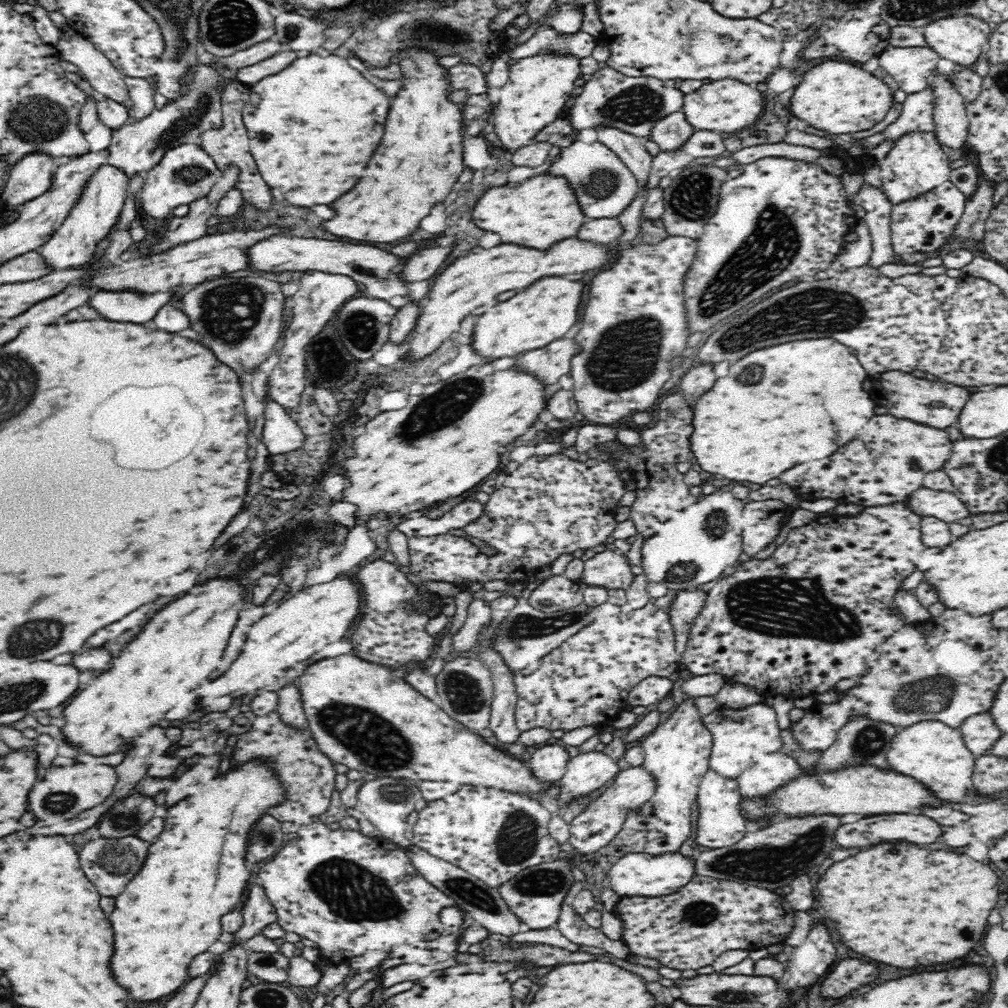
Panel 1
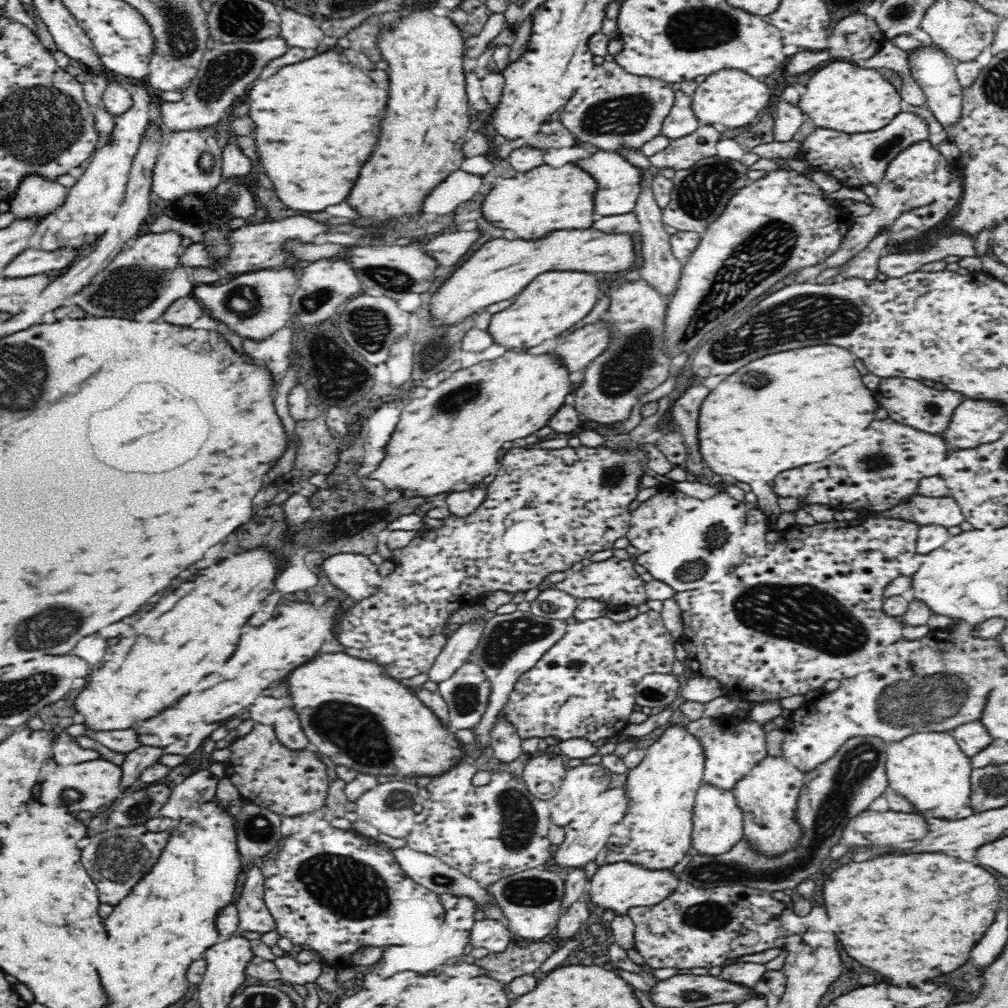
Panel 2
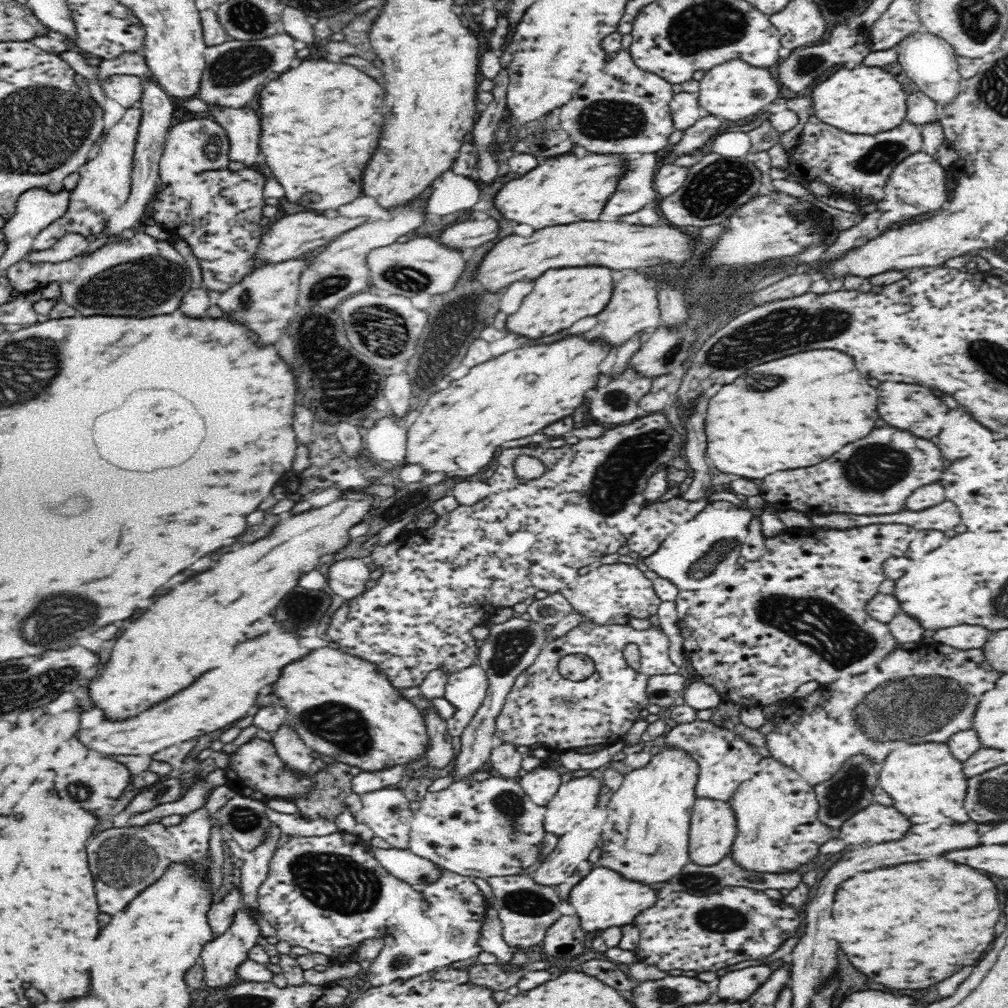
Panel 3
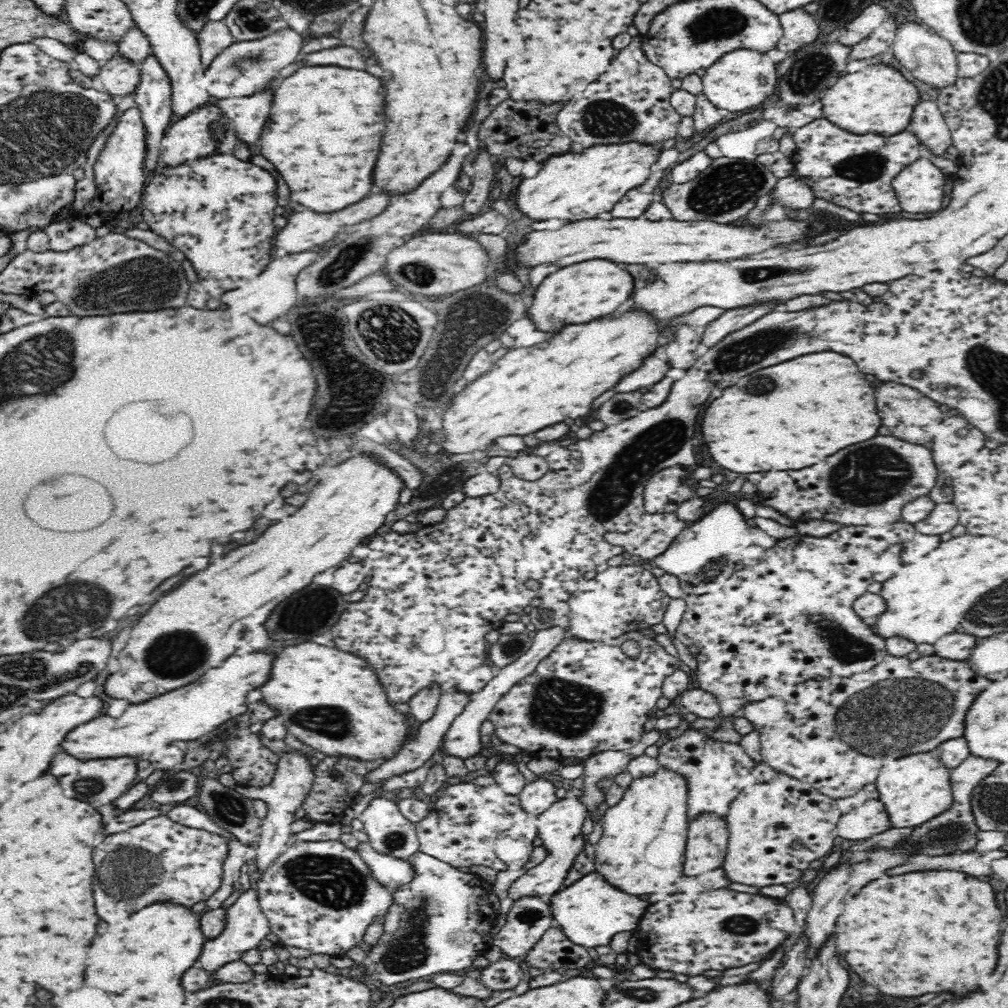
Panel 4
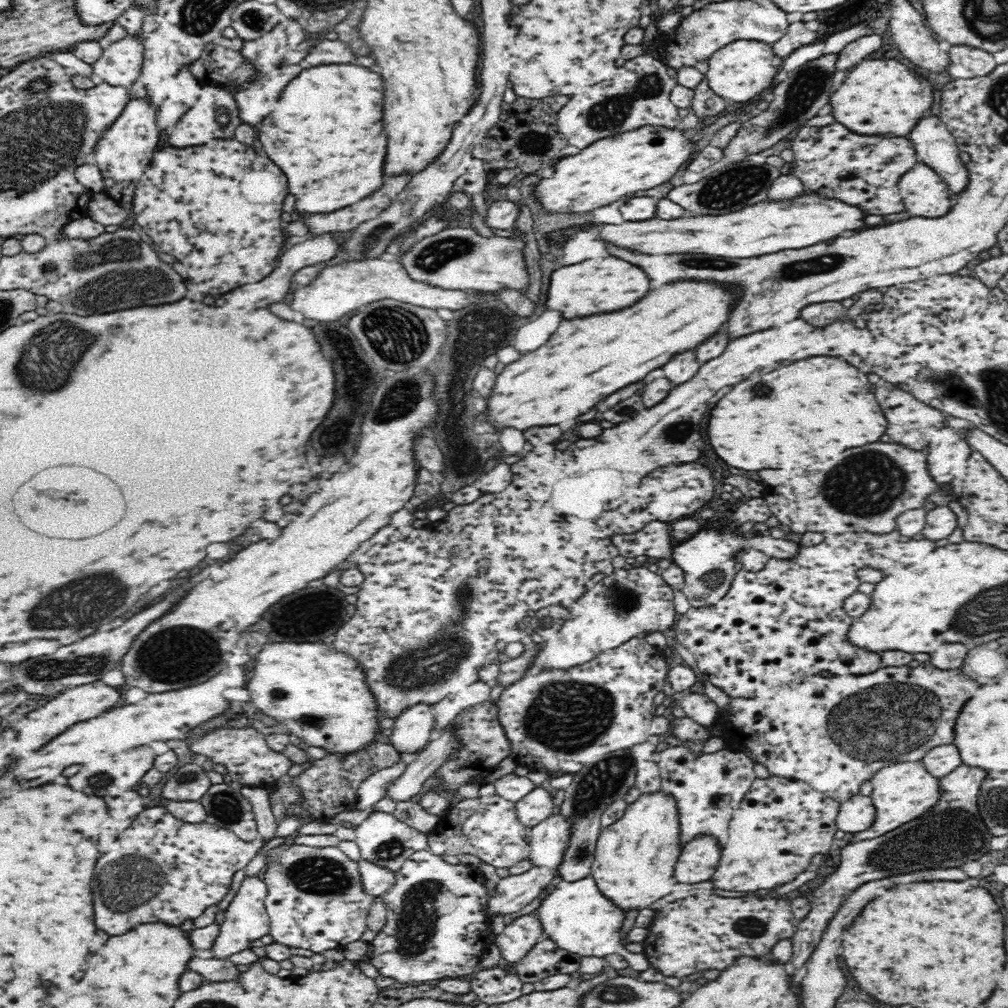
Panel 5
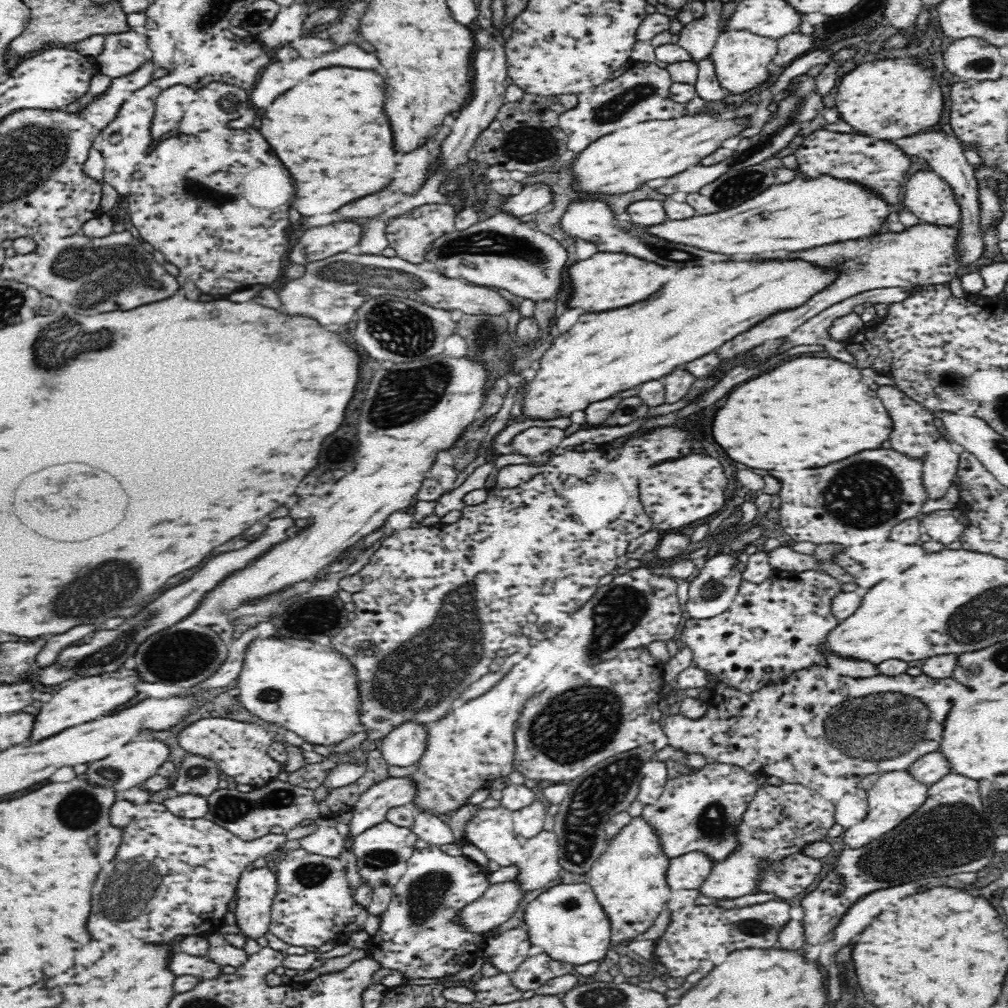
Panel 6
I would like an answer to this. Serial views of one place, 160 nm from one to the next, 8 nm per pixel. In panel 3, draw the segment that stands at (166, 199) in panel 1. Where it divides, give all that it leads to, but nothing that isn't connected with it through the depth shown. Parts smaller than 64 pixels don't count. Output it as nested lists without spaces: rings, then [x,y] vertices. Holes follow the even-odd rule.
[[[206,118],[180,122],[167,132],[163,154],[159,160],[159,186],[176,184],[179,180],[205,172],[224,170],[228,166],[228,159],[228,135],[220,124]]]

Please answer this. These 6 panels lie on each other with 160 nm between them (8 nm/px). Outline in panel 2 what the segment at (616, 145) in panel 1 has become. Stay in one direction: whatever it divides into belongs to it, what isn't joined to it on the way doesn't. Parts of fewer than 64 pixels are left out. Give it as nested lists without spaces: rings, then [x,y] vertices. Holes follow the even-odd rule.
[[[618,148],[617,154],[621,155],[640,172],[640,183],[638,186],[640,194],[638,194],[634,210],[632,210],[640,224],[638,244],[640,244],[642,266],[639,270],[639,276],[643,276],[649,284],[662,294],[673,294],[677,288],[683,264],[672,255],[669,241],[671,231],[663,224],[662,209],[656,203],[652,190],[651,184],[657,171],[652,168],[649,157],[645,156],[640,148]]]

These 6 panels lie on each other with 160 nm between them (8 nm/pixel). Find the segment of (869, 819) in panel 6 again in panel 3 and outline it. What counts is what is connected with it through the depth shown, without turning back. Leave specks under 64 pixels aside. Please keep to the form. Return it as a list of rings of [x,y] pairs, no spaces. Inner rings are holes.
[[[946,742],[903,743],[892,747],[890,754],[887,754],[880,763],[878,786],[889,794],[893,799],[894,808],[905,814],[912,824],[928,824],[928,822],[943,824],[952,822],[952,818],[964,806],[966,775],[963,762],[952,754]]]

